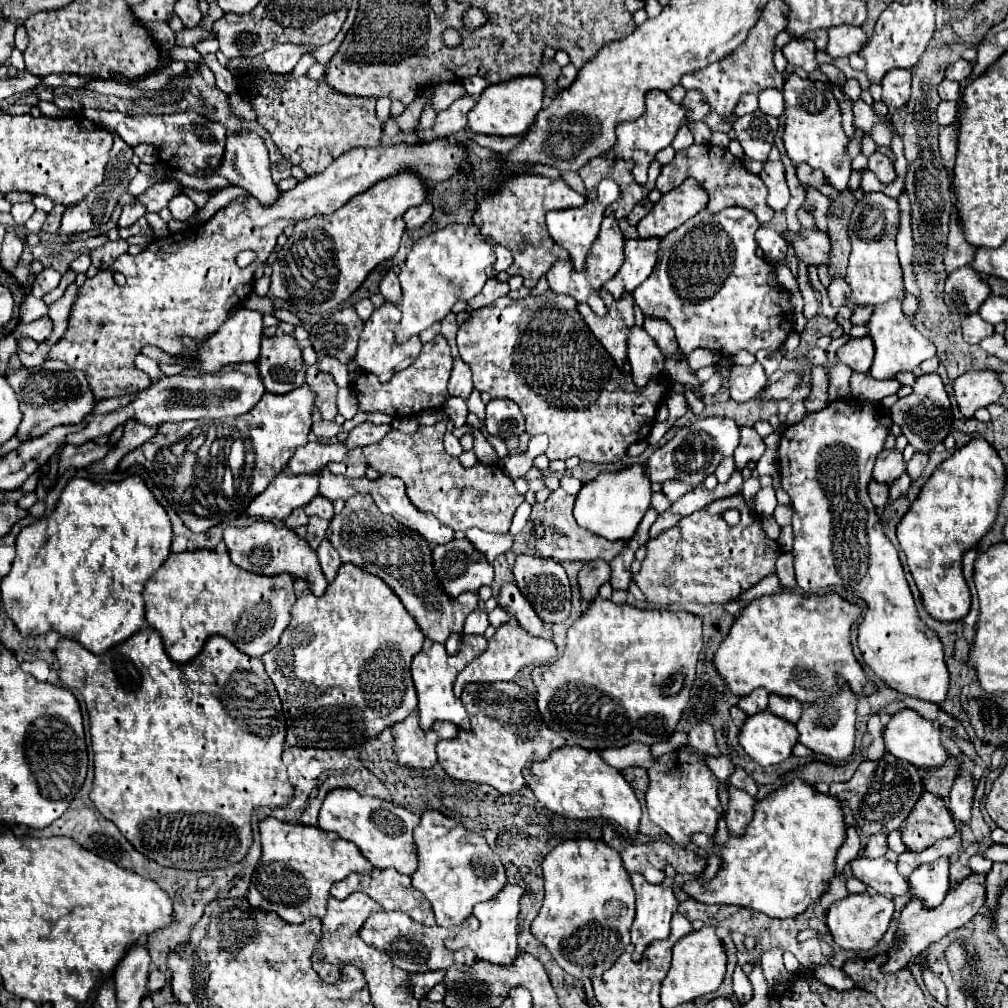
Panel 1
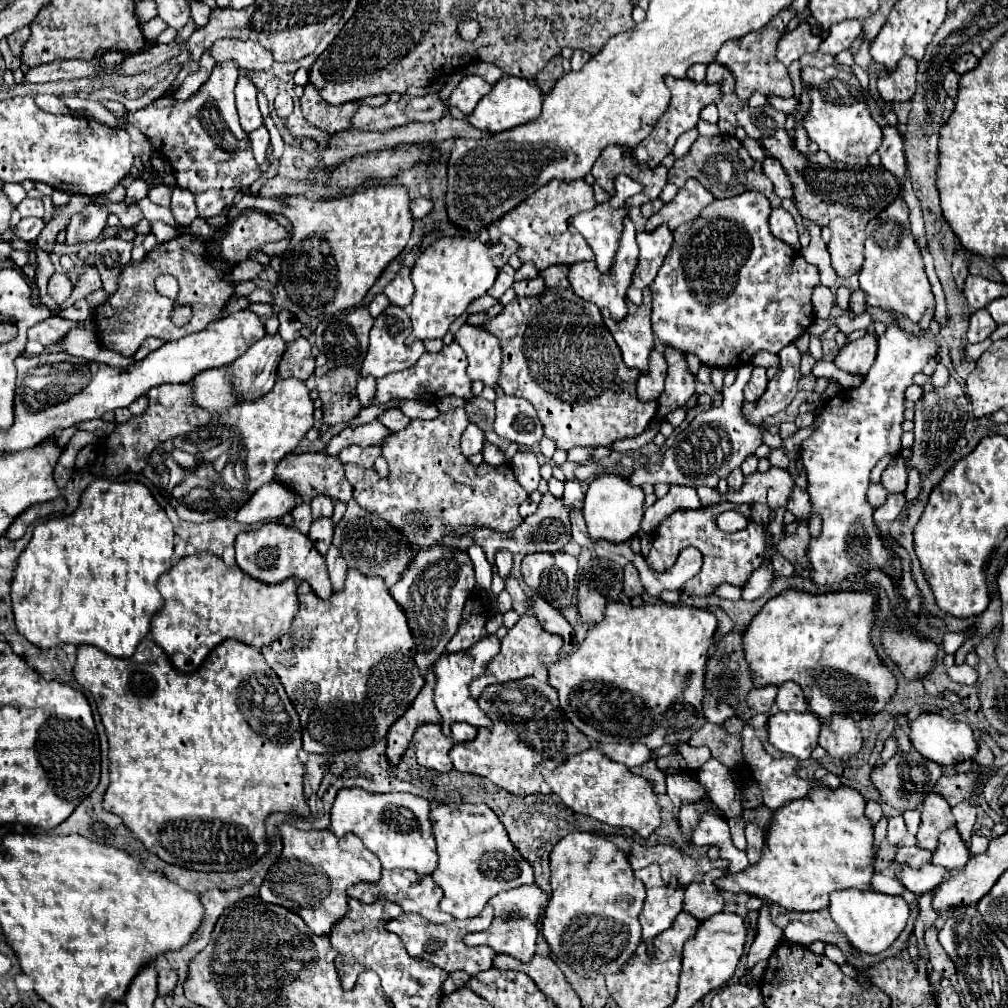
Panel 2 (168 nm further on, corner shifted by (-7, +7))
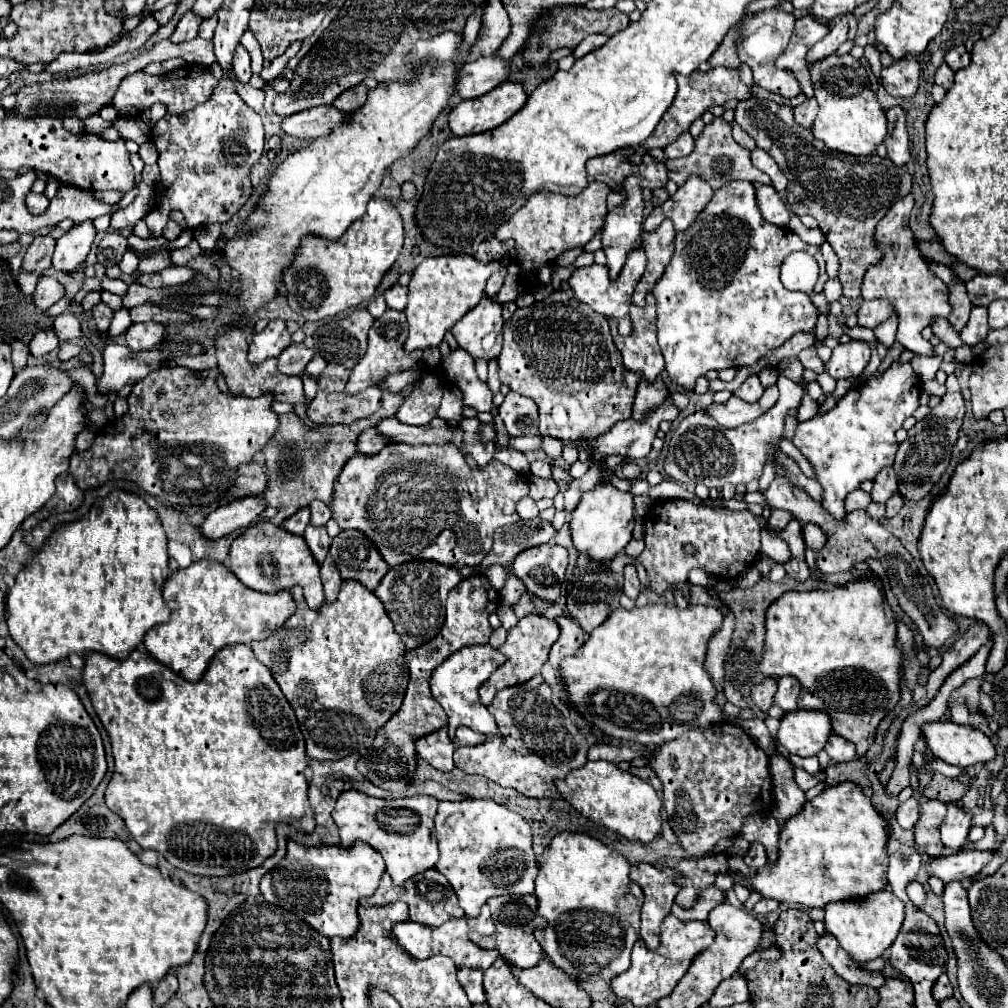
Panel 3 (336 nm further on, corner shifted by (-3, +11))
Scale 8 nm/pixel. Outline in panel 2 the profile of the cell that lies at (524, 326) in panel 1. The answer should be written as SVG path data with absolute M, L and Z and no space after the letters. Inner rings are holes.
M547 288L547 290L545 290L543 294L539 294L539 296L515 298L515 300L511 300L509 304L505 304L503 310L501 310L497 316L489 318L489 320L487 320L485 324L481 324L481 326L483 326L487 332L491 332L491 334L497 336L499 346L501 346L501 350L503 350L503 364L501 364L501 372L499 372L497 384L503 388L505 394L509 394L509 396L521 396L521 398L529 400L529 402L535 406L537 416L539 416L539 420L541 420L541 426L543 426L543 430L545 430L545 436L551 438L551 440L557 444L557 448L561 448L561 450L565 450L565 452L571 450L571 448L575 448L575 446L591 446L591 448L607 446L607 448L609 448L609 446L611 446L613 442L617 442L617 440L623 440L623 438L627 438L627 436L639 436L639 434L649 426L649 422L655 418L657 408L659 408L657 402L641 402L635 392L631 392L631 394L625 392L625 390L627 390L627 382L629 382L631 378L637 378L637 374L623 364L621 352L619 352L619 348L617 348L611 332L605 328L605 324L603 324L603 320L601 320L599 308L597 308L595 304L585 302L583 298L579 298L571 288Z

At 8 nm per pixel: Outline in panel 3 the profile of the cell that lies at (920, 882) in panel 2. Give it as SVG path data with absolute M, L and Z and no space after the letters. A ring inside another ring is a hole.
M973 850L973 852L957 852L957 854L941 856L937 860L931 860L927 872L931 876L937 874L945 884L953 880L961 880L961 882L971 880L983 870L983 866L989 864L993 854L995 850L985 850L985 852Z

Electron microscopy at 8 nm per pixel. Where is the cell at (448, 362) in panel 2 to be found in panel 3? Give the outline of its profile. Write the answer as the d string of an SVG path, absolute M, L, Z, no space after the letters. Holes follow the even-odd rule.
M455 350L451 352L449 358L443 362L443 374L449 384L455 384L463 396L465 396L465 406L473 408L475 412L489 412L493 408L493 392L485 382L479 380L475 372L475 360L467 350Z

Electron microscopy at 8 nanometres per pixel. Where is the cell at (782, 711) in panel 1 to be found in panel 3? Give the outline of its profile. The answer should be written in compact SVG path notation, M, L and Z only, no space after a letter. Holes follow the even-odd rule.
M783 676L777 682L779 682L779 690L775 694L775 704L779 708L783 708L785 712L797 710L797 698L799 698L799 692L801 692L799 680L793 678L793 676Z

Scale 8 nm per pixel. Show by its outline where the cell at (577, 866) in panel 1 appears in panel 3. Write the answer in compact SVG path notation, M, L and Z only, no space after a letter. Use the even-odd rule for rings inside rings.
M575 832L557 834L545 852L537 860L539 876L535 878L535 896L539 900L539 914L547 918L547 928L537 930L535 938L545 950L547 958L569 974L573 980L611 980L617 974L623 974L631 966L631 948L639 938L639 914L643 906L643 890L631 882L625 856L609 850L597 838ZM585 910L585 912L577 912ZM579 916L585 916L585 922L579 922Z

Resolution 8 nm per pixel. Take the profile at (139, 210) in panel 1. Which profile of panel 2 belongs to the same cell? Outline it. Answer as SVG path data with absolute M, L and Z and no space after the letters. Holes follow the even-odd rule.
M97 197L94 202L99 204L99 206L105 206L111 214L117 214L119 220L121 220L121 224L123 224L123 228L131 228L133 224L137 224L139 220L143 220L143 212L141 212L141 208L135 206L135 204L125 204L125 202L112 204L112 202L102 197Z

